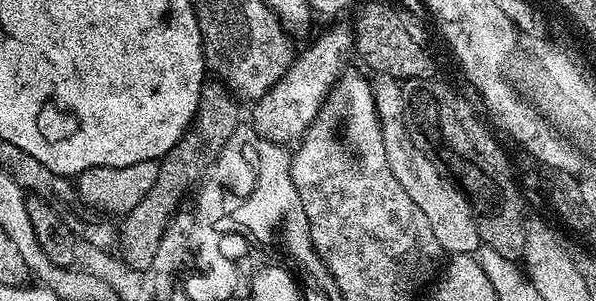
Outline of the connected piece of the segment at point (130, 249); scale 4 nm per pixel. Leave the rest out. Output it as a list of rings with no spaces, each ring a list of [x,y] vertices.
[[[215,78],[205,79],[198,94],[198,106],[184,137],[173,146],[159,161],[158,179],[154,187],[119,221],[120,241],[124,248],[124,260],[132,268],[148,270],[158,251],[159,242],[165,234],[168,224],[181,207],[184,195],[201,183],[208,168],[216,158],[218,149],[226,145],[227,139],[242,125],[240,104],[234,93]]]

